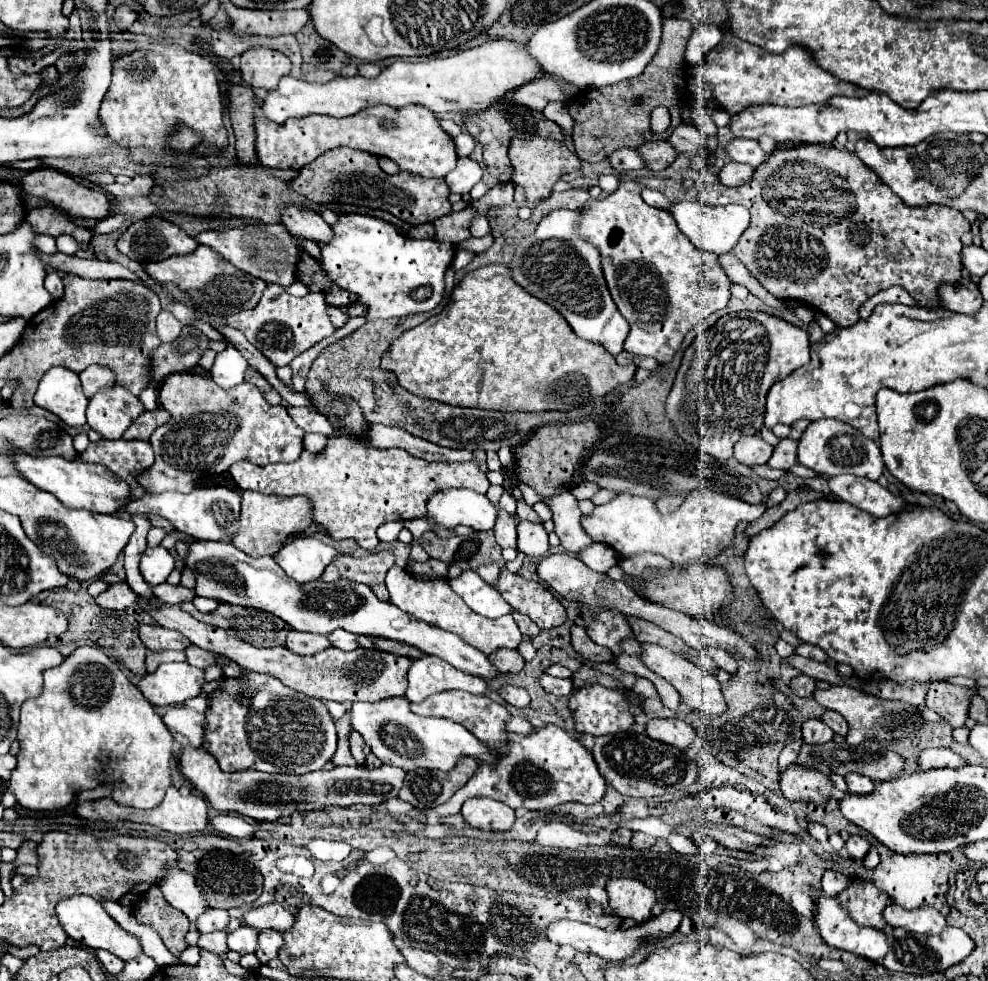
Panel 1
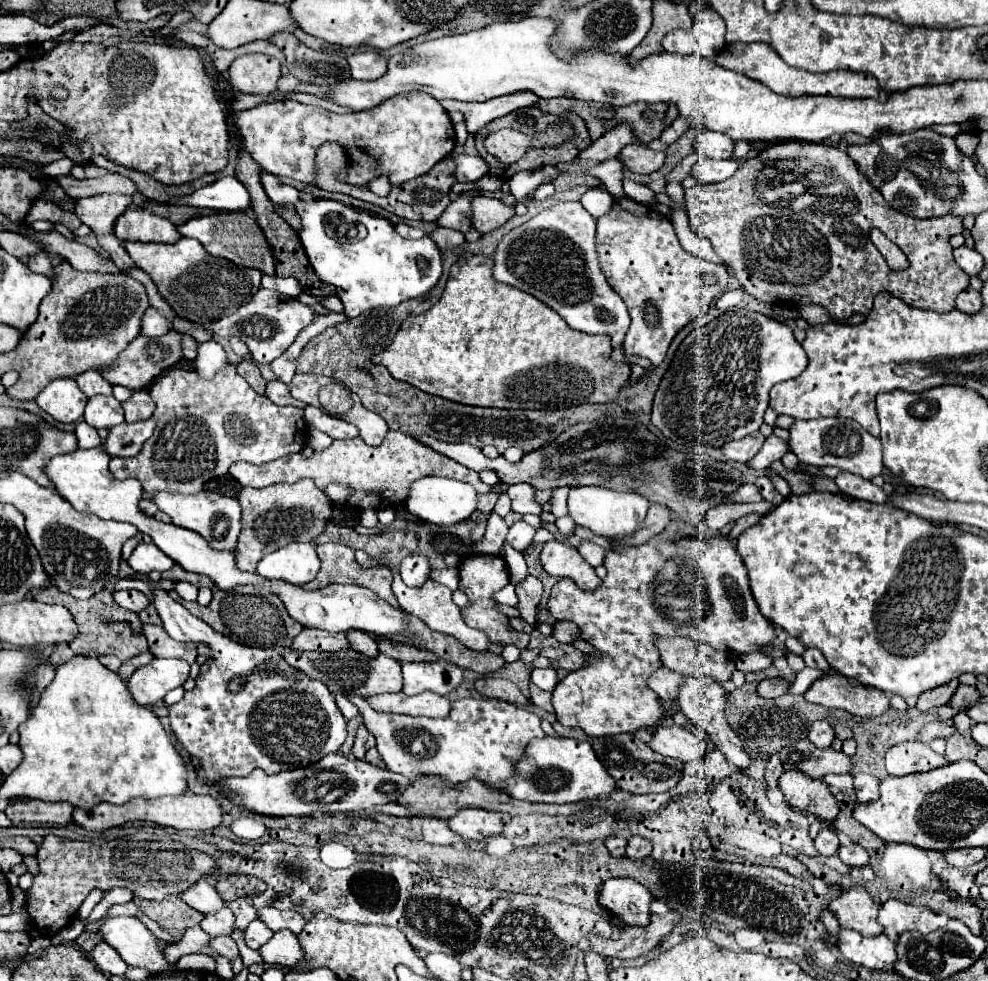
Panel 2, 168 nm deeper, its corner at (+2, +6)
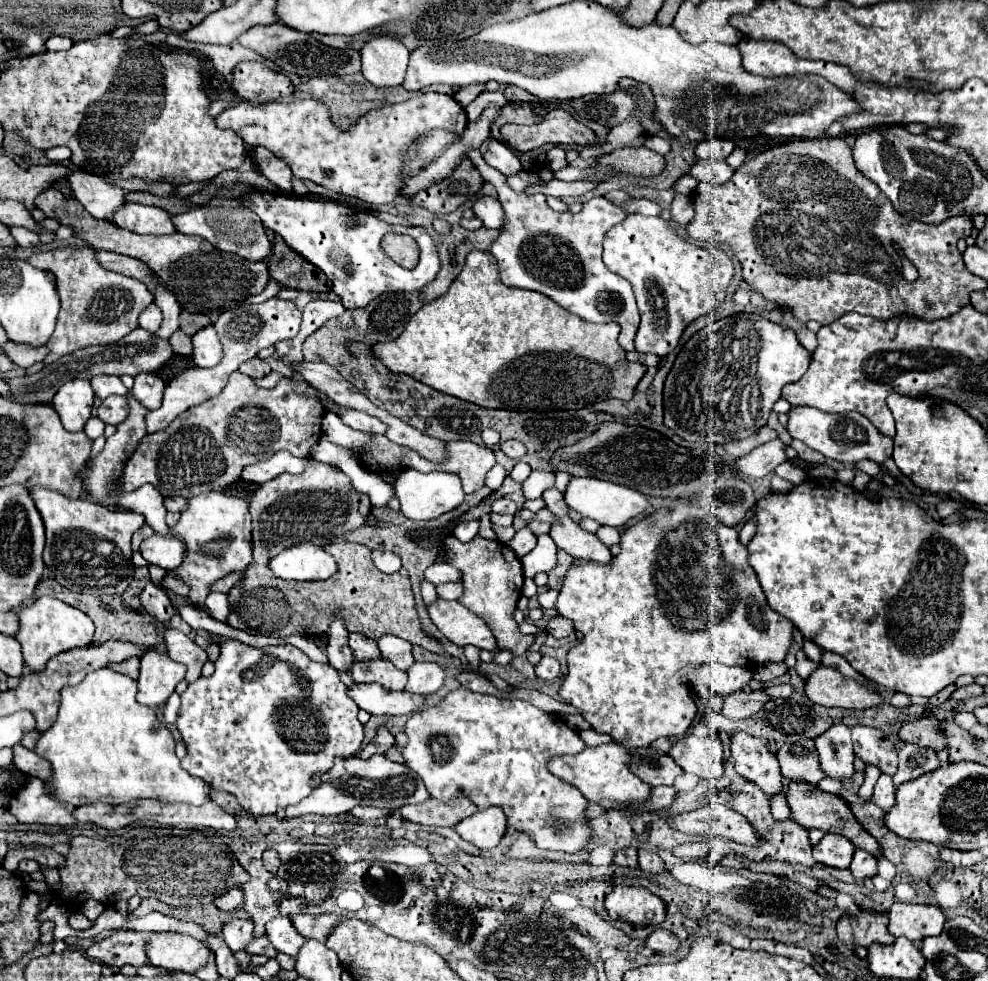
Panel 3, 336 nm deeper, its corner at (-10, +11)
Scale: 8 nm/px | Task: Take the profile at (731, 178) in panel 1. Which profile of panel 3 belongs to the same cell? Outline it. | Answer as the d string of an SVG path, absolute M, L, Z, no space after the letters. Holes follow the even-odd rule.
M696 161L688 175L694 177L696 181L722 185L734 175L734 169L730 169L724 161Z

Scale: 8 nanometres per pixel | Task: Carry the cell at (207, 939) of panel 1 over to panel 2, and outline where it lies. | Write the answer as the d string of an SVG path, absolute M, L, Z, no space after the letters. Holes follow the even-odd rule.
M220 936L220 938L210 938L210 948L230 960L238 956L238 946L230 936Z

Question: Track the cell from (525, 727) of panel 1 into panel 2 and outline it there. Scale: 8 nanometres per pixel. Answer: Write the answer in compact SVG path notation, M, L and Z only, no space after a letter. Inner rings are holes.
M360 696L352 700L364 716L364 726L376 738L376 748L388 770L414 780L418 774L440 774L456 784L478 778L494 790L504 790L504 780L514 774L516 762L522 758L532 738L542 738L540 718L516 704L504 700L482 702L474 698L456 700L450 718L414 718L404 714L380 714L372 710Z

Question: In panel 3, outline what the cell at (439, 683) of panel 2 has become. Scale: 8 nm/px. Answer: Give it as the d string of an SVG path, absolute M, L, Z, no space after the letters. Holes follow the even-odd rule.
M414 663L408 669L408 683L404 691L414 695L432 695L444 683L444 669L436 663Z

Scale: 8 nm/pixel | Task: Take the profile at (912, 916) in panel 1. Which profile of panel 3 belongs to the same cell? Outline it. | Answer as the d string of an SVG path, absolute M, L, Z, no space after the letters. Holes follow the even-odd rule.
M894 903L888 917L890 933L894 937L906 937L910 941L922 941L930 935L938 935L946 921L938 907L914 903Z

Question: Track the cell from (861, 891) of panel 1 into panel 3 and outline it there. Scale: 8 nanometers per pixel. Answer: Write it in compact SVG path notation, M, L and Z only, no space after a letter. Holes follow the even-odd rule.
M860 911L858 915L844 915L838 921L838 939L842 939L848 945L862 945L870 947L874 943L878 945L892 945L894 937L888 933L888 917L884 913L874 913L874 911Z

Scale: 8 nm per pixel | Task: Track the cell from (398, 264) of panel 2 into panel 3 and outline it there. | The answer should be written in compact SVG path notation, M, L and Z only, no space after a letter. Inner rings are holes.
M254 187L242 197L242 205L250 207L266 225L266 229L272 229L276 235L280 235L292 251L296 251L308 263L316 265L332 281L332 291L340 297L346 309L366 307L372 299L376 299L384 291L418 291L424 285L428 285L428 281L432 281L440 271L436 245L422 227L404 227L404 225L392 227L372 215L356 213L336 201L292 197L282 193L276 195ZM390 231L406 233L416 239L420 247L420 261L414 269L398 267L382 251L380 241Z

